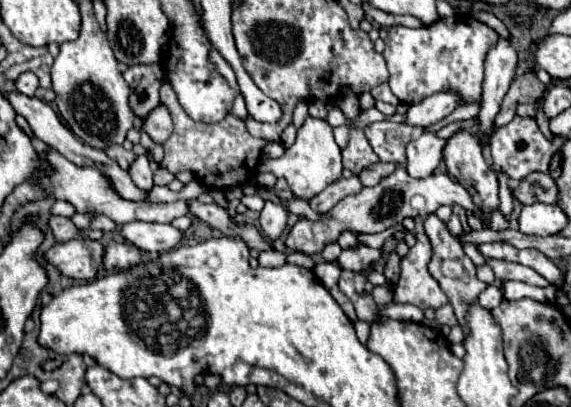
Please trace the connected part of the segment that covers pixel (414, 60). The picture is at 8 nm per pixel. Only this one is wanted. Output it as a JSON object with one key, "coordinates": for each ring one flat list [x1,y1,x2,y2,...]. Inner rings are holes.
{"coordinates":[[454,17,468,19,468,23,454,23,448,19,438,19,432,25,410,29,410,27,390,27,388,37,384,39,386,49,384,57,388,61,392,93,404,103,416,103,428,95,440,91,454,91,460,95,462,103,476,103,482,95,484,79,484,57,486,51,496,45,498,33,488,25,472,17]]}

